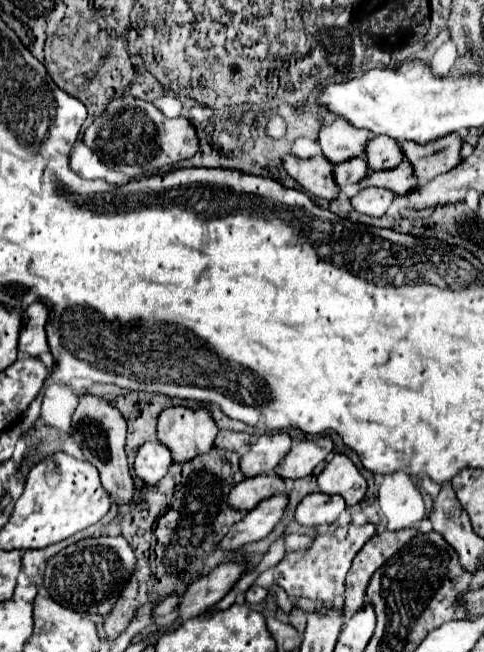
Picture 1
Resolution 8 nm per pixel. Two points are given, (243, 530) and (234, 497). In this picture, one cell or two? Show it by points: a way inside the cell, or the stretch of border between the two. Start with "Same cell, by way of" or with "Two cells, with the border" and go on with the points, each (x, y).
Two cells, with the border (245, 514), (253, 510), (253, 508), (256, 508), (261, 503), (261, 500), (264, 500), (265, 498), (270, 498), (271, 496), (281, 494), (287, 494)

